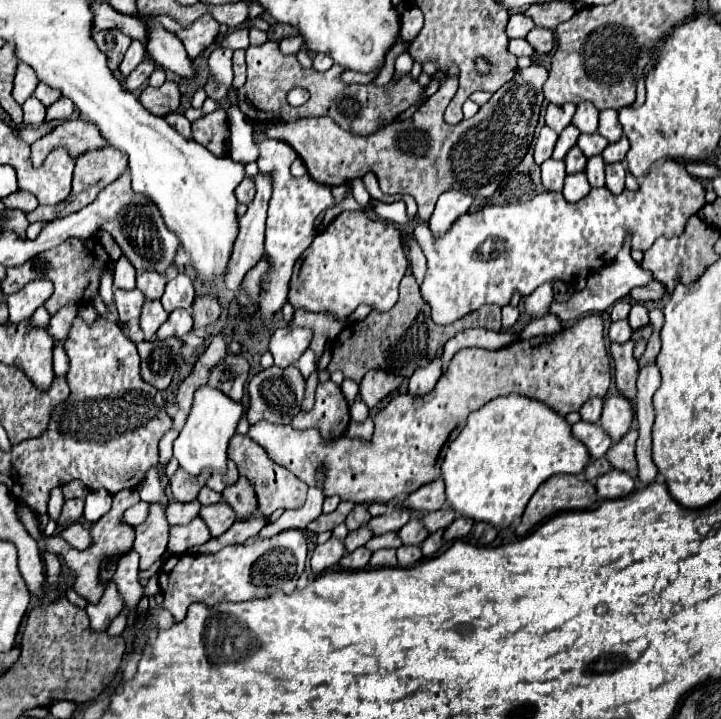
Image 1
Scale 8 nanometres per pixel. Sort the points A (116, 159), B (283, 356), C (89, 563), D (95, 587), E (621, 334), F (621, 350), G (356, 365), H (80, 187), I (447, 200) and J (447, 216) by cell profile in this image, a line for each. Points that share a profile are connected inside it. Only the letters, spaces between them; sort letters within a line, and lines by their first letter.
A H
B
C D
E
F
G
I J

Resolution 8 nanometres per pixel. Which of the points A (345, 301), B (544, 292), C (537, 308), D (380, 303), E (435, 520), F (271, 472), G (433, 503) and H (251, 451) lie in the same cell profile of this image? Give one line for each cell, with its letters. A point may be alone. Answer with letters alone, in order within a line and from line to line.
A D
B C
E
F H
G

